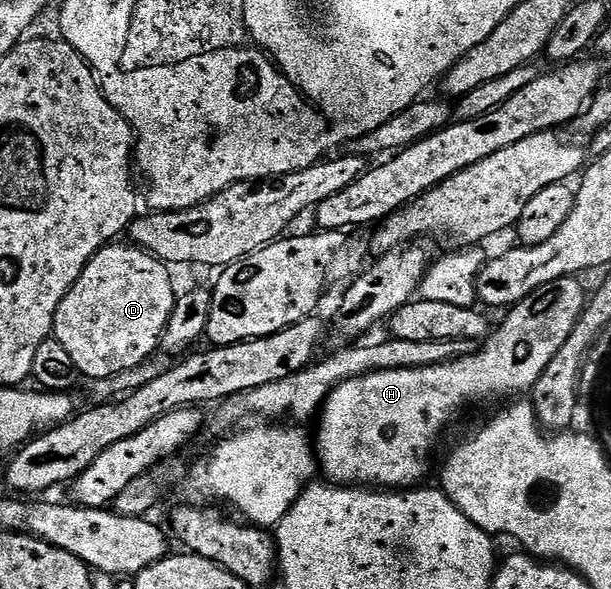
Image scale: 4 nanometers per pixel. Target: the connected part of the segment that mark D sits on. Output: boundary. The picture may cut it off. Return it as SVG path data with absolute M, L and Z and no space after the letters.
M121 244L104 246L85 265L79 280L75 280L67 296L63 296L53 317L52 337L63 344L71 360L75 360L75 368L79 368L82 376L89 380L115 376L124 369L133 369L158 353L161 337L179 297L178 291L173 291L173 278L166 263L136 245L117 245Z

